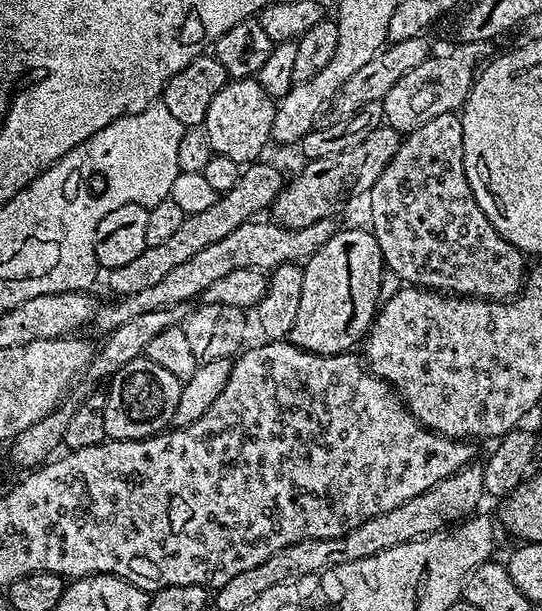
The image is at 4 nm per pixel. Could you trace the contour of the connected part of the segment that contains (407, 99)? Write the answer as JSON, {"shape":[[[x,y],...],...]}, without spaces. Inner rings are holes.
{"shape":[[[456,42],[454,46],[449,48],[444,55],[438,55],[438,53],[428,55],[425,61],[421,61],[421,65],[417,65],[417,69],[409,69],[399,76],[393,89],[389,89],[389,93],[385,93],[385,97],[381,100],[383,123],[386,126],[400,133],[406,133],[425,125],[425,121],[433,121],[433,117],[441,117],[441,113],[458,112],[462,108],[463,104],[467,102],[472,85],[475,83],[476,74],[484,62],[483,54],[489,50],[489,47],[485,43],[461,42]]]}

